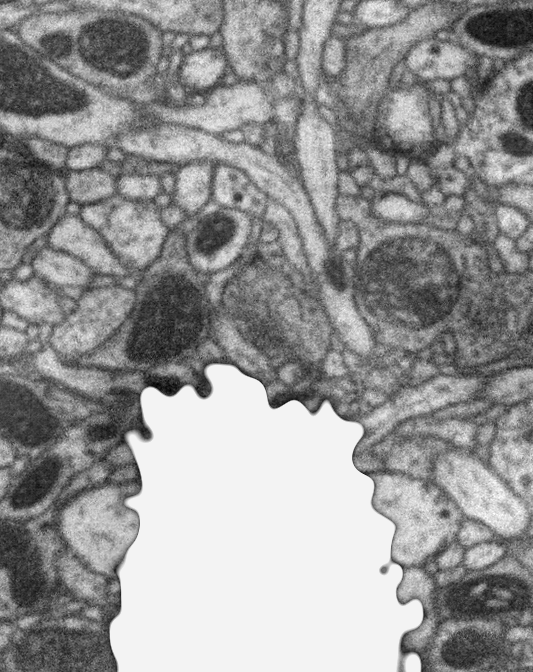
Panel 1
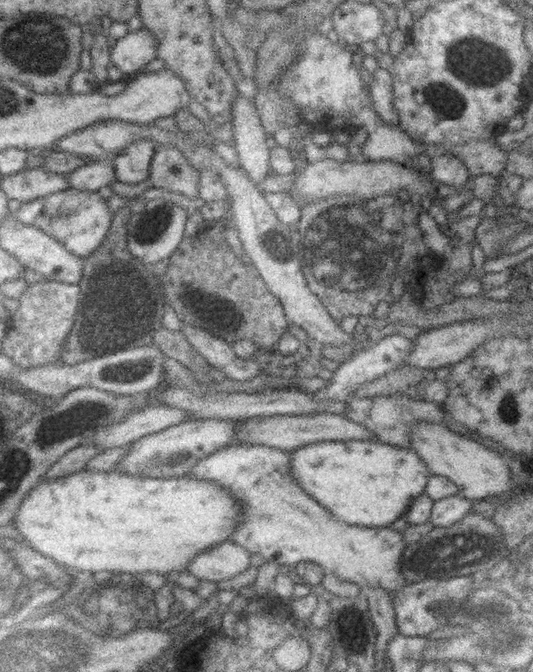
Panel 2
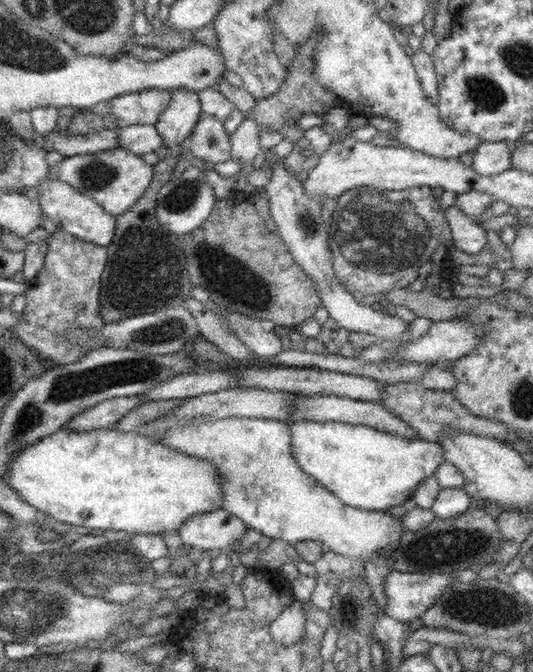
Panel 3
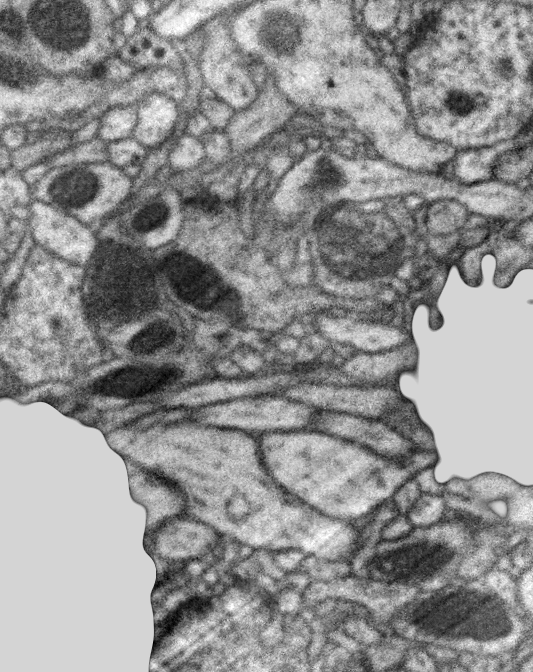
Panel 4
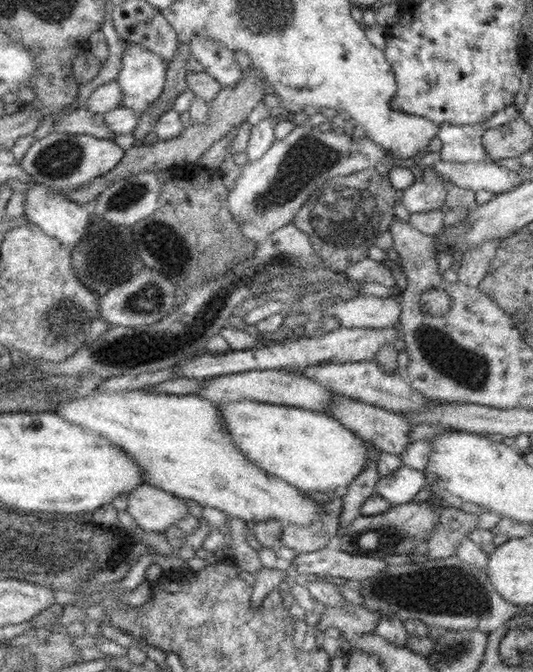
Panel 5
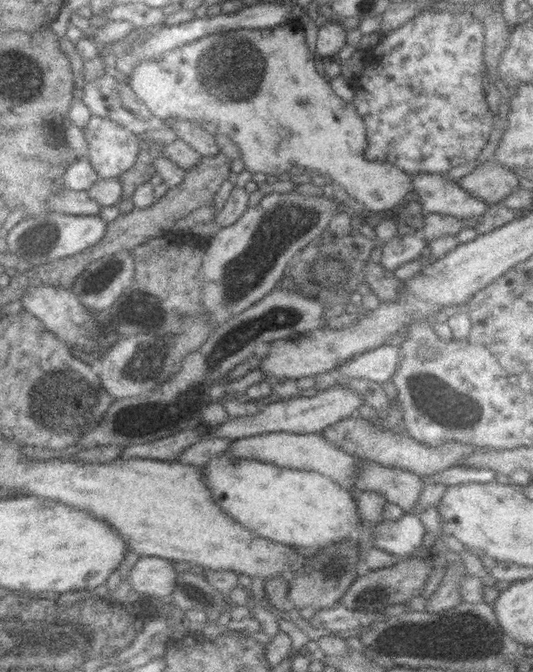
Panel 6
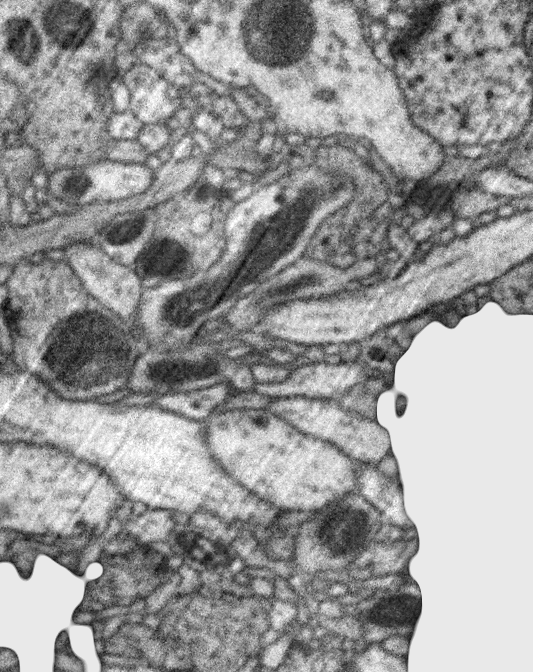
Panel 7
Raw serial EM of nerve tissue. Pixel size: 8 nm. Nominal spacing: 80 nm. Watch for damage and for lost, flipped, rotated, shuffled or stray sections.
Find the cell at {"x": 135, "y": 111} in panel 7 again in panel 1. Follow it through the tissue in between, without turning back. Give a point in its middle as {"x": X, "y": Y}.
{"x": 192, "y": 190}

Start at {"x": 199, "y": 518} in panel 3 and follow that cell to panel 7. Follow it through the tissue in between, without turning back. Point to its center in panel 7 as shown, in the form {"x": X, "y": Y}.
{"x": 154, "y": 526}

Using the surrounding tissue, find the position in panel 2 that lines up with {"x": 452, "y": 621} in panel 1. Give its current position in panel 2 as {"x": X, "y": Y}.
{"x": 431, "y": 580}

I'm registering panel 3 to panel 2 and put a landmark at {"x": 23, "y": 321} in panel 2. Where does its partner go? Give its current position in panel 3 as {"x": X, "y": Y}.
{"x": 49, "y": 277}

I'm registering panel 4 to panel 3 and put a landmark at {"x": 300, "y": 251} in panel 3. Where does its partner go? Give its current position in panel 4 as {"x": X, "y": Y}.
{"x": 278, "y": 263}

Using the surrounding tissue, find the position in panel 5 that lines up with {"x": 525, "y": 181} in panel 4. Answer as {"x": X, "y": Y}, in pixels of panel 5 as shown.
{"x": 510, "y": 159}

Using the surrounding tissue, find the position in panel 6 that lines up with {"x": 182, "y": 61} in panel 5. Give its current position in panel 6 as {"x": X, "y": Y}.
{"x": 153, "y": 132}

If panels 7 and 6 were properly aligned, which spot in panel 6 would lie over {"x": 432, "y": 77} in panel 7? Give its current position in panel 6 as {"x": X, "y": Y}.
{"x": 388, "y": 105}

